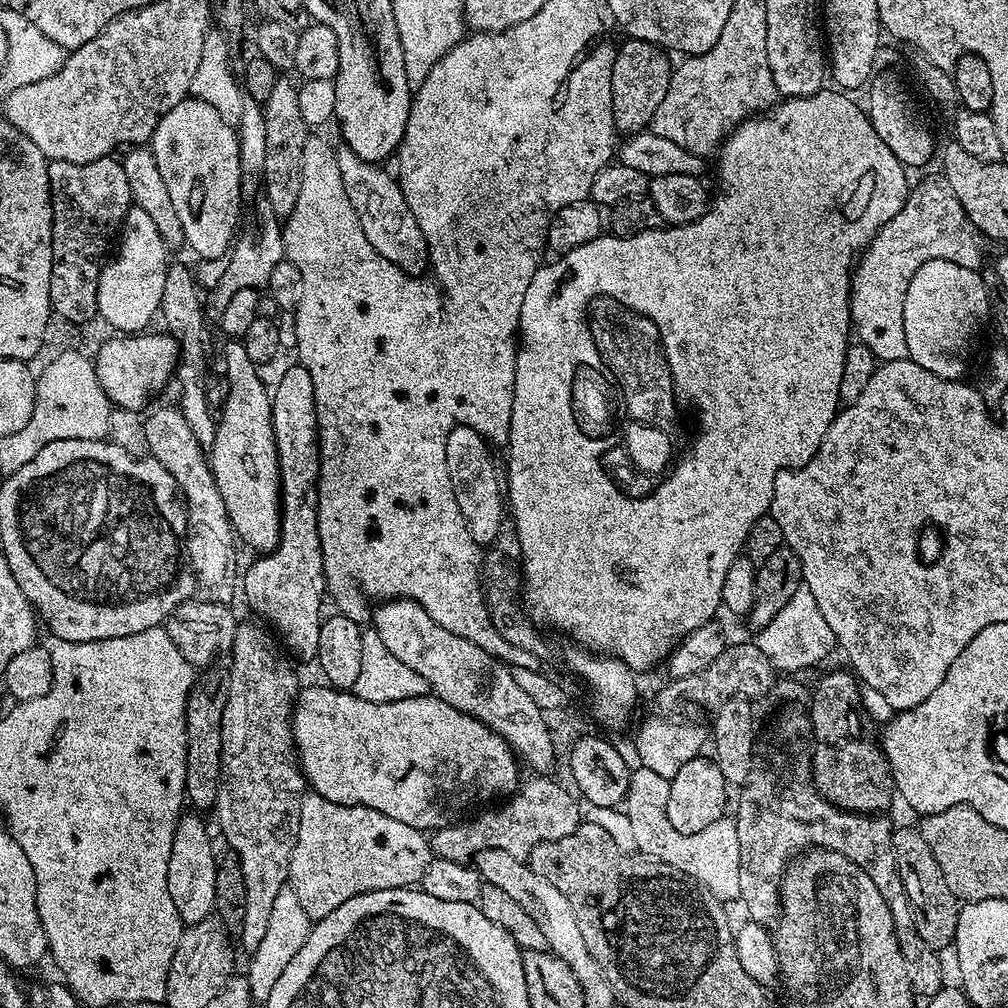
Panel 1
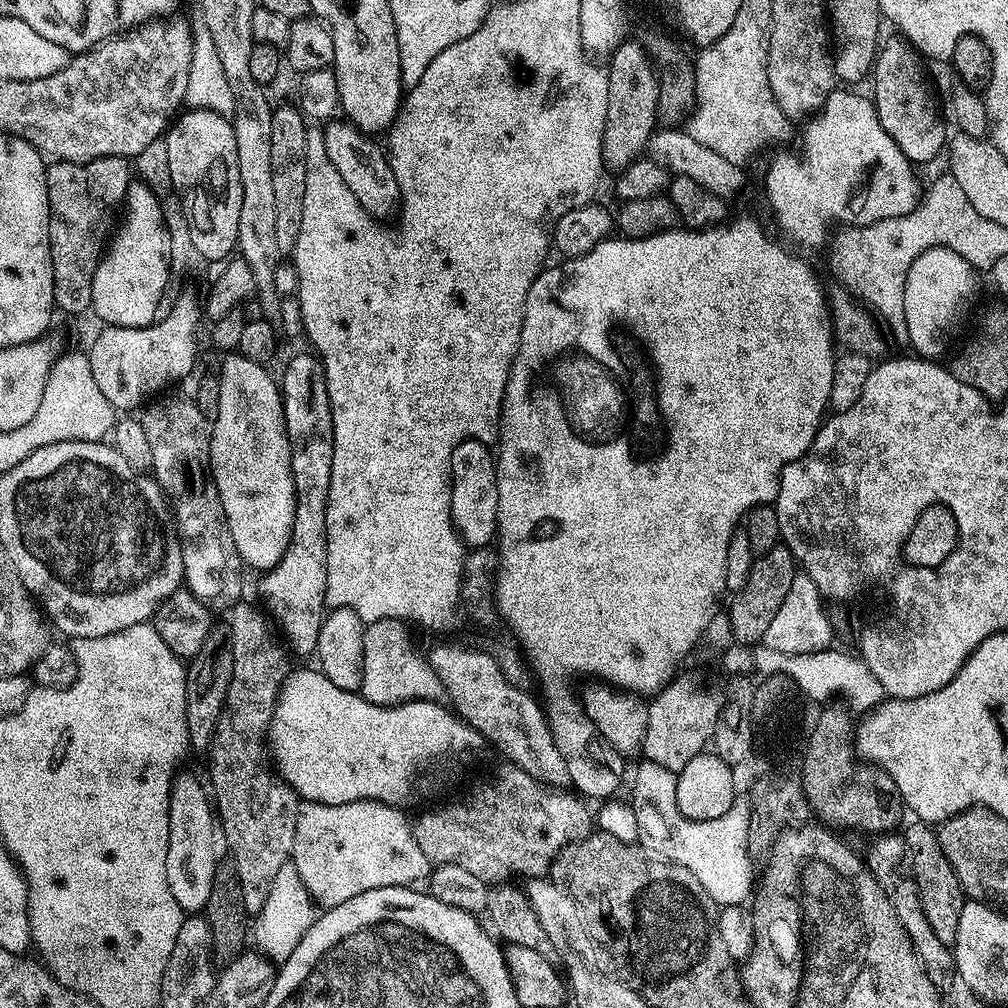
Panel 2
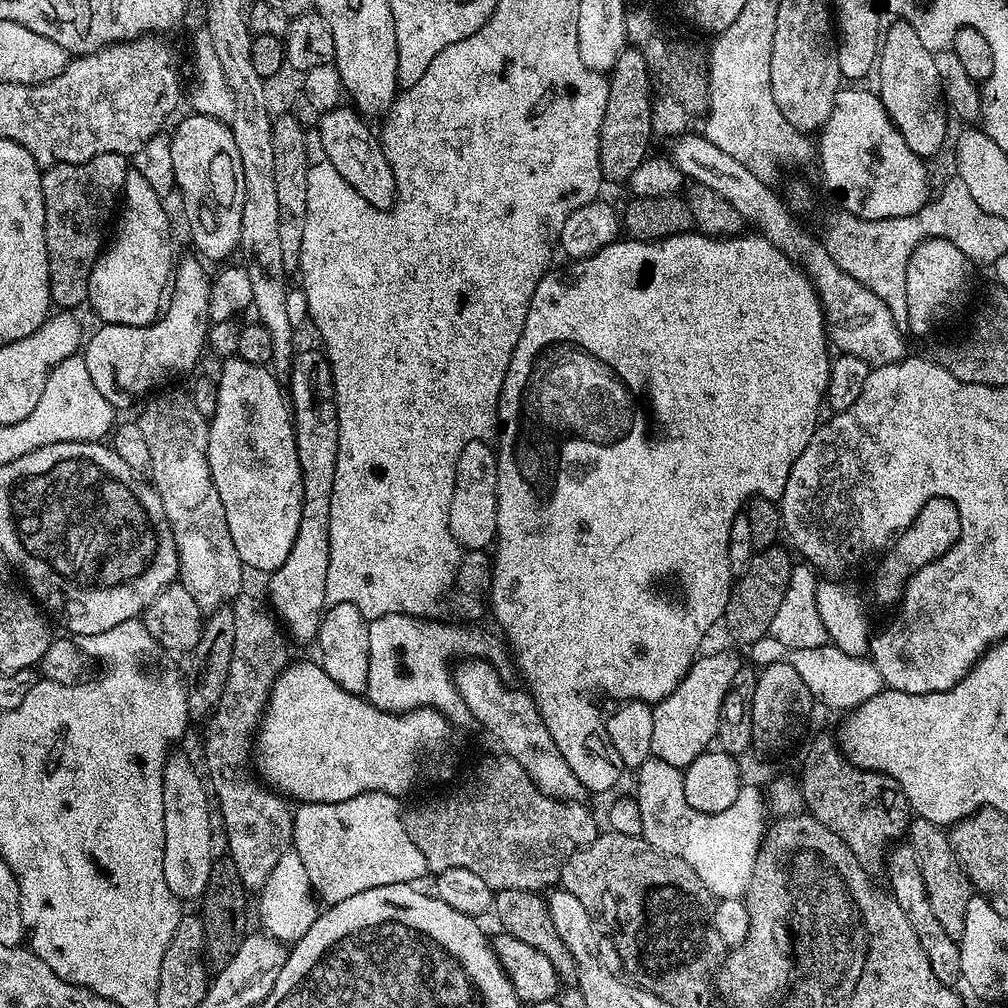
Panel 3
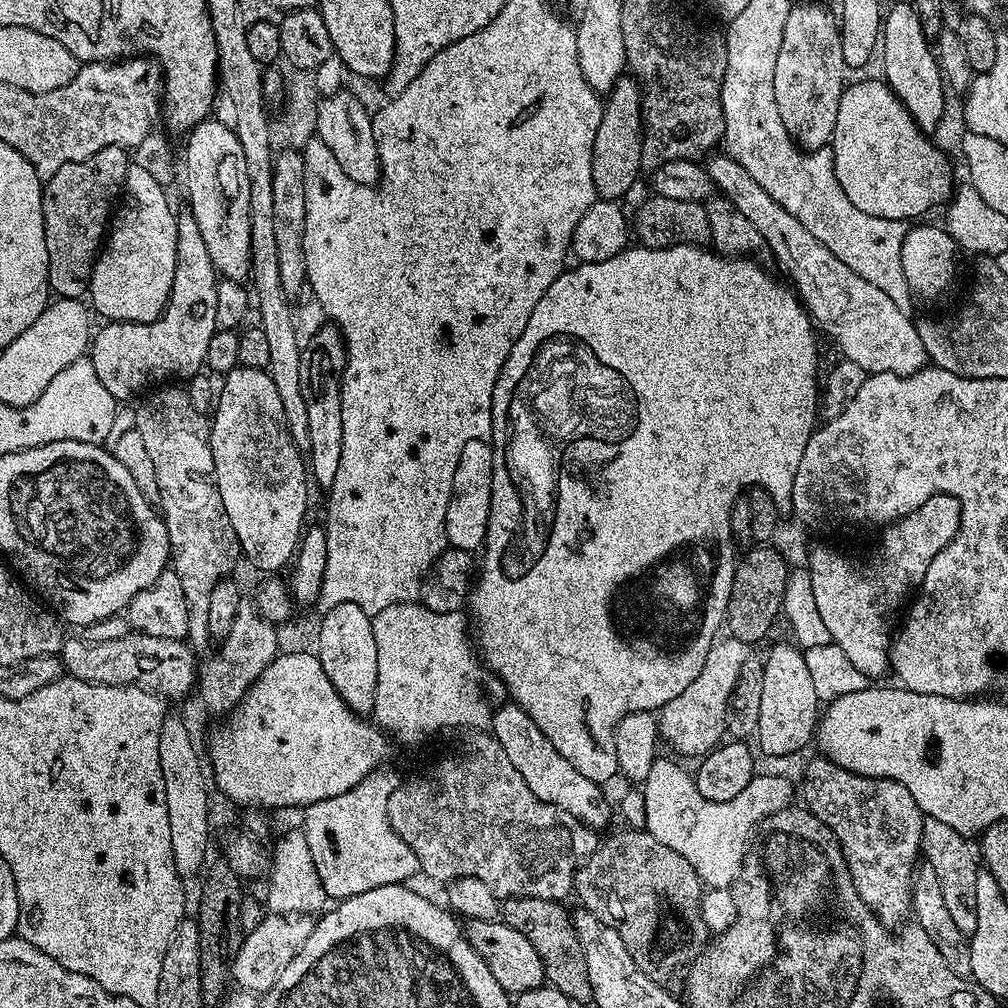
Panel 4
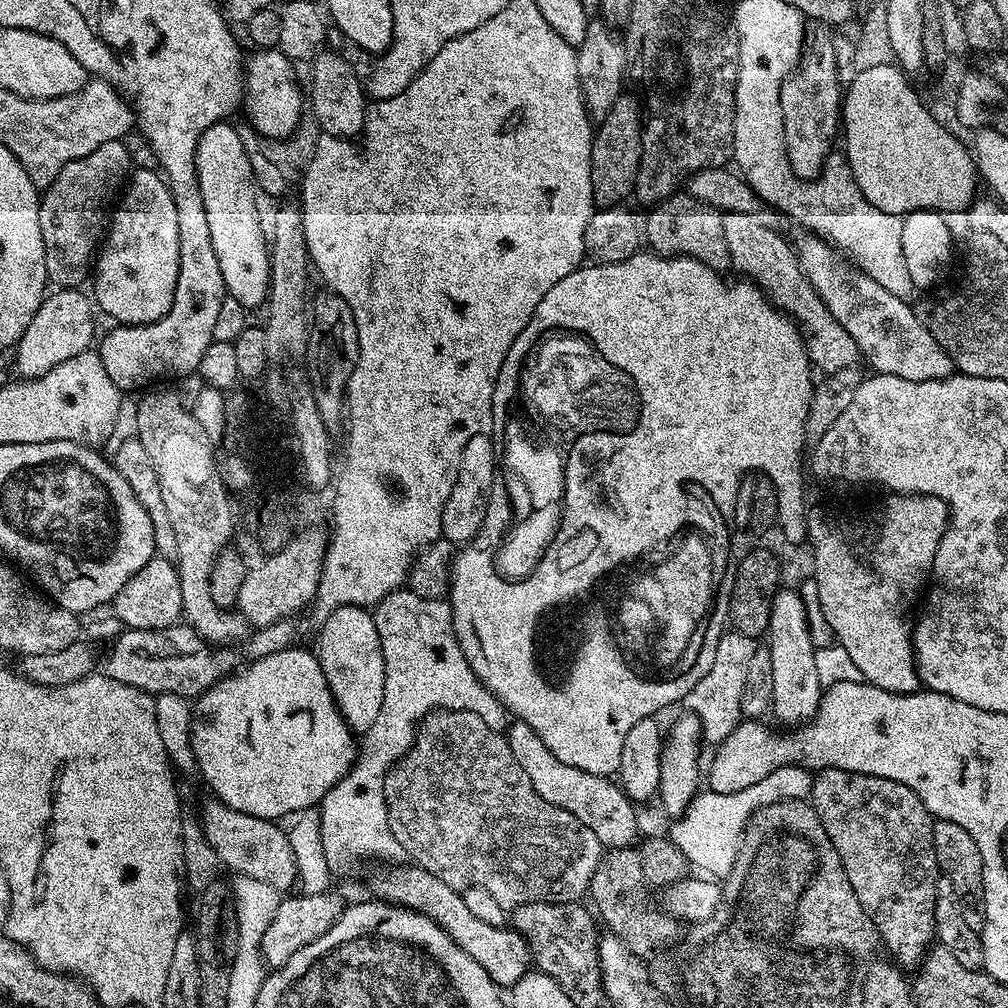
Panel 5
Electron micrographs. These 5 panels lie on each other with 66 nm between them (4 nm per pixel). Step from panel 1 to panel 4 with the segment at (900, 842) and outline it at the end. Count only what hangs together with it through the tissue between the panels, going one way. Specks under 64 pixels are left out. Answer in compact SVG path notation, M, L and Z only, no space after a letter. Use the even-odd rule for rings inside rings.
M931 818L924 821L920 851L923 859L928 859L927 867L938 878L942 898L946 898L946 910L950 910L950 918L954 918L954 926L965 934L971 934L976 928L976 887L982 871L977 845L972 843L969 837L954 830L954 826L946 826L946 822Z

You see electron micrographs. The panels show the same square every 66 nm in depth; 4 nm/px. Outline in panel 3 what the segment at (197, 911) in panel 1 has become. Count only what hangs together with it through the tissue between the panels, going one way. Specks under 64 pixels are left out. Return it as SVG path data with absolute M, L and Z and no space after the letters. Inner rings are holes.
M173 751L169 755L164 774L162 776L162 814L164 815L164 857L162 858L162 872L166 874L166 886L175 894L181 902L199 901L206 890L206 878L210 878L214 851L212 852L212 820L214 824L214 812L208 809L210 804L210 792L206 787L206 780L192 769L192 764L182 753Z

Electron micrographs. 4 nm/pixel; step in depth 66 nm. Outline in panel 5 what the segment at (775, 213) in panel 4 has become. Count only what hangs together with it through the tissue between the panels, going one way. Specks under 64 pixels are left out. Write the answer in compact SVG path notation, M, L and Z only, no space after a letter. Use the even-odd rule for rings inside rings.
M818 236L802 237L800 241L795 242L794 251L812 288L844 327L846 334L854 338L861 357L866 364L868 360L873 373L906 378L910 382L944 380L953 375L952 358L946 354L946 350L942 350L942 346L938 346L927 323L912 313L913 305L909 301L894 298L890 290L878 286L874 278L848 263Z

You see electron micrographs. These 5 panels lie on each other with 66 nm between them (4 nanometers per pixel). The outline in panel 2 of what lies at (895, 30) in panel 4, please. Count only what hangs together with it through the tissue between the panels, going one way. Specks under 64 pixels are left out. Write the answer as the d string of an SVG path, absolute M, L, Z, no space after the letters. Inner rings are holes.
M885 39L876 53L876 62L870 73L871 84L873 83L870 96L876 106L878 122L882 122L882 130L894 138L898 150L902 150L902 154L906 154L913 165L920 166L930 163L939 152L941 155L945 151L945 125L938 111L937 97L930 91L926 79L925 65L924 68L920 65L922 60L917 49L903 39L895 39Z

